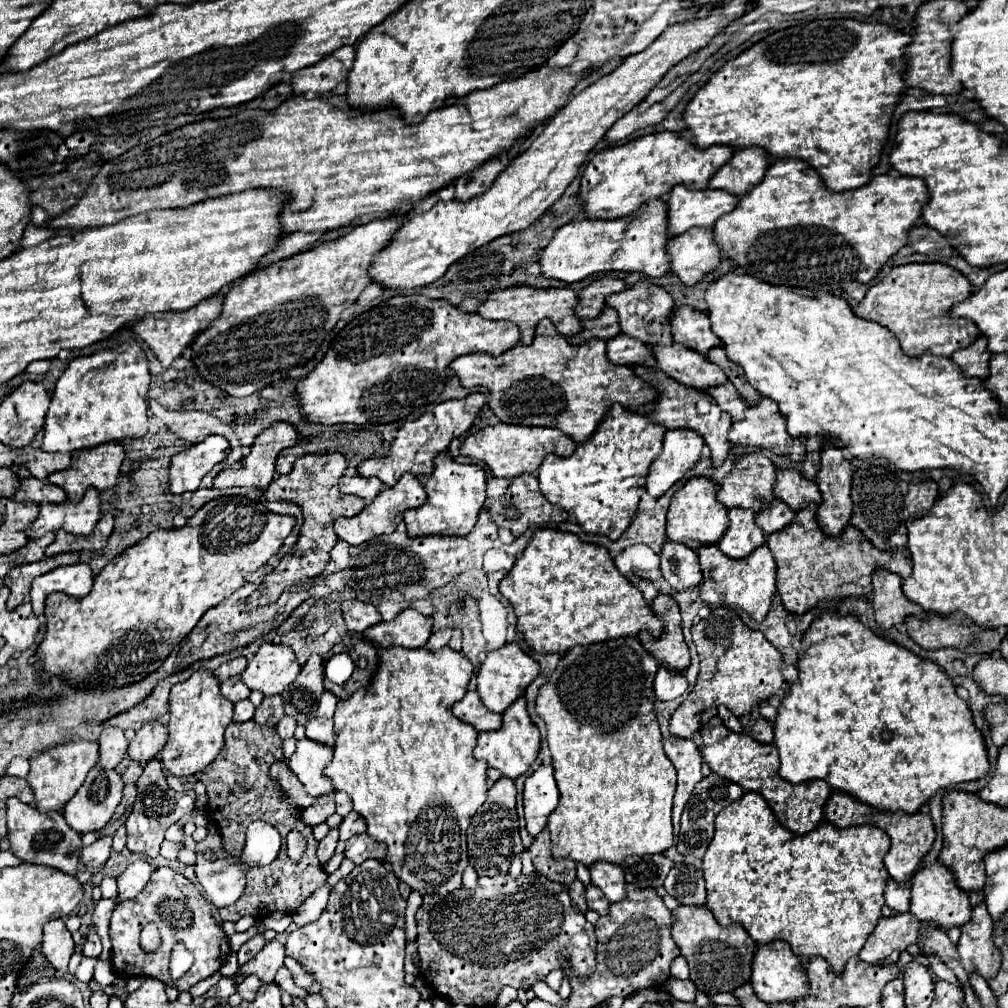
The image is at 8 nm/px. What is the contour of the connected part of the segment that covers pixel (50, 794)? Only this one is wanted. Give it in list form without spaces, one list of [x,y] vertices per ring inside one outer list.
[[[79,740],[79,742],[53,746],[53,748],[41,752],[39,756],[31,758],[31,772],[27,776],[27,782],[35,794],[37,810],[39,812],[61,810],[75,796],[75,792],[81,788],[87,772],[97,764],[97,756],[99,756],[97,742]]]

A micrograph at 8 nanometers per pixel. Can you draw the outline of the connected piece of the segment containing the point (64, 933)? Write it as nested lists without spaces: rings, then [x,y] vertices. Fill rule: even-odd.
[[[51,920],[43,926],[43,942],[41,942],[41,952],[45,958],[53,964],[55,970],[65,972],[69,958],[75,950],[71,932],[65,928],[63,920]]]

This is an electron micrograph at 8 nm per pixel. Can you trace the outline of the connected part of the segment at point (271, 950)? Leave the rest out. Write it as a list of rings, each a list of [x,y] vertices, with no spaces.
[[[271,940],[263,946],[263,950],[255,958],[251,958],[247,964],[237,968],[237,972],[233,974],[233,980],[237,982],[237,978],[241,976],[255,974],[261,978],[261,982],[271,982],[275,978],[275,972],[283,966],[283,958],[285,958],[283,944],[277,940]]]

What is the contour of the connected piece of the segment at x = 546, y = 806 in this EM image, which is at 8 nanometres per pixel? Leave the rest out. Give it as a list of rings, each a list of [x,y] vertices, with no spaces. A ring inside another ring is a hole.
[[[553,766],[537,768],[525,780],[525,792],[523,792],[527,832],[531,836],[537,836],[547,826],[547,816],[555,810],[557,802],[559,802],[559,790],[553,778]]]

